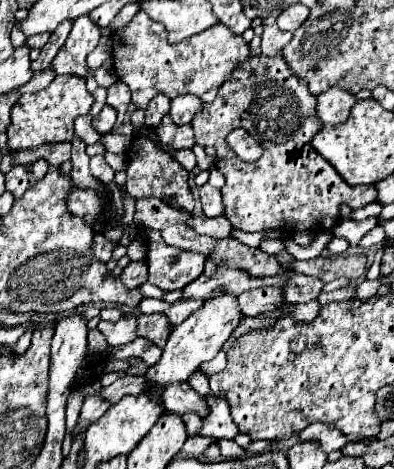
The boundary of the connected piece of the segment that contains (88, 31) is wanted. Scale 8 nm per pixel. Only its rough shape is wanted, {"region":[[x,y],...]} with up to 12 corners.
{"region":[[89,16],[73,22],[51,68],[87,78],[87,54],[99,42]]}

